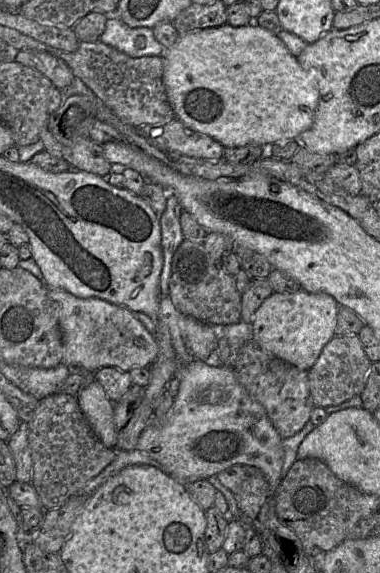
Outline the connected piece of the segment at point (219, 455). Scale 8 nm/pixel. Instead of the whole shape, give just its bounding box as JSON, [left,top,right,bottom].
[136,359,284,493]

